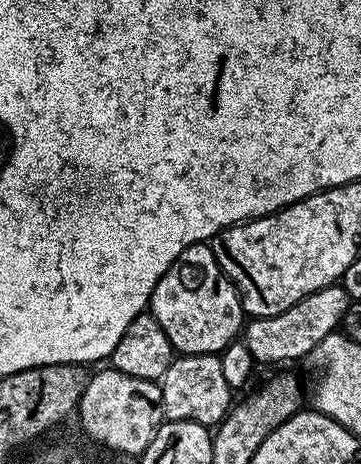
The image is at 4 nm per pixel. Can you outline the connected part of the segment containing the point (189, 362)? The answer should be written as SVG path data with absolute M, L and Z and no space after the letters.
M187 354L174 357L165 375L159 379L159 385L163 392L165 418L170 422L187 420L213 428L231 409L231 389L223 376L223 364L218 355Z

